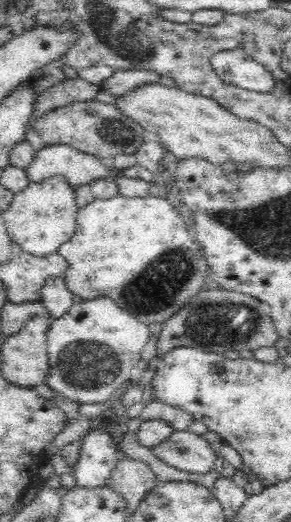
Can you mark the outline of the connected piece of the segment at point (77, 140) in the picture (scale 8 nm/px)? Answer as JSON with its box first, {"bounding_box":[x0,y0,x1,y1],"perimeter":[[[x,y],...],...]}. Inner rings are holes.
{"bounding_box":[27,101,149,162],"perimeter":[[[77,101],[52,109],[43,118],[37,118],[27,131],[29,141],[36,151],[45,146],[67,144],[79,151],[95,155],[111,162],[117,154],[131,154],[145,142],[149,136],[139,124],[119,112],[115,104],[101,101]]]}

